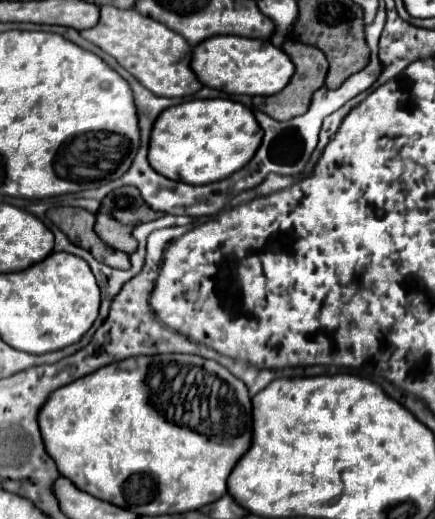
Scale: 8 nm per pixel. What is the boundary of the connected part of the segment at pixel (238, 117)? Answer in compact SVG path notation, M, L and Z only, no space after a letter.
M192 99L168 107L156 119L148 161L160 175L188 185L208 185L240 171L260 147L264 131L254 113L232 99Z

